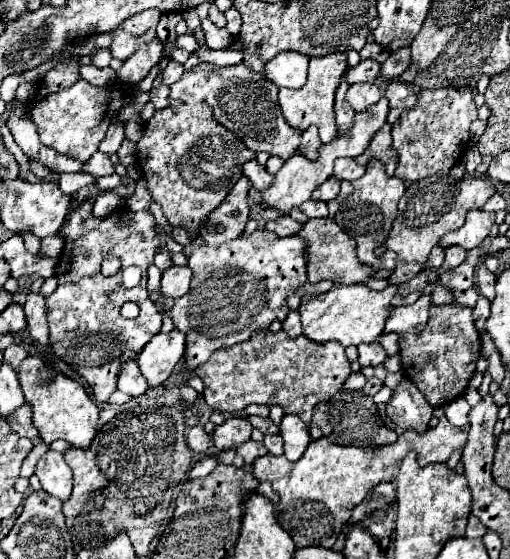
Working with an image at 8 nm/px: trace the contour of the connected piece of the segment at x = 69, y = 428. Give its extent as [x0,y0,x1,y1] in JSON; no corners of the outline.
[18,357,100,449]

